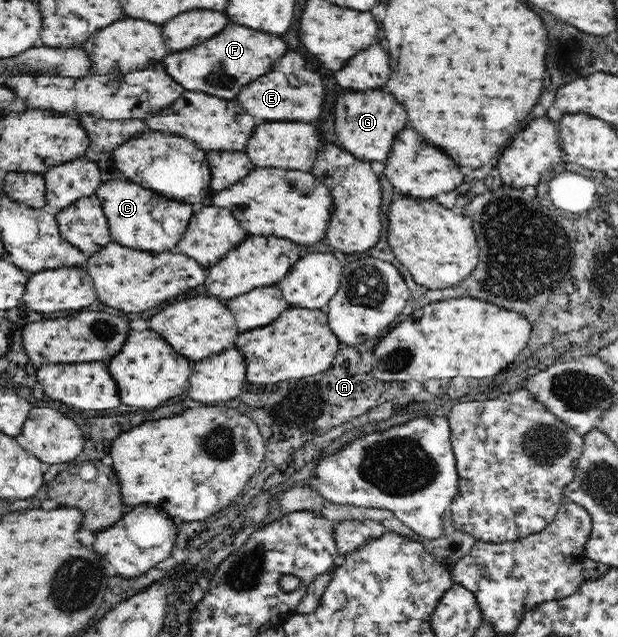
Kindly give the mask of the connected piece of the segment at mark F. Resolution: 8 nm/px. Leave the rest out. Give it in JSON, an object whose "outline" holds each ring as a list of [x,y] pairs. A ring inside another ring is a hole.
{"outline":[[[230,23],[218,35],[204,41],[202,45],[170,55],[166,59],[166,65],[170,67],[170,75],[174,75],[178,83],[186,85],[186,89],[198,89],[198,85],[204,85],[208,93],[232,99],[238,87],[258,79],[260,75],[270,73],[272,65],[286,53],[288,53],[288,45],[280,34],[270,35],[270,33],[262,33],[250,27]],[[230,75],[234,77],[234,83],[230,83]],[[224,85],[230,85],[230,87],[224,87]]]}

